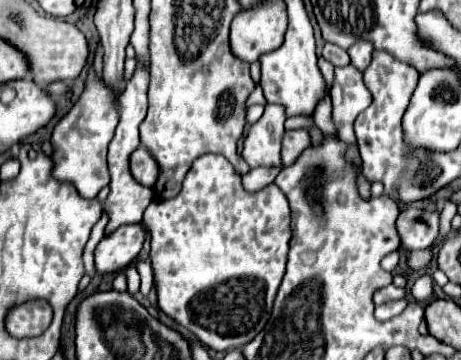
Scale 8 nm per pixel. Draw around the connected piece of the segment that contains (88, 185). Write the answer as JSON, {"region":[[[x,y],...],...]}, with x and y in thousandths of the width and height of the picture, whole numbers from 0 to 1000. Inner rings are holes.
{"region":[[[197,186],[176,275],[163,286],[163,297],[115,358],[115,375],[111,375],[111,403],[115,403],[111,453],[115,453],[115,469],[111,469],[111,486],[124,503],[158,508],[167,536],[184,553],[210,547],[210,536],[228,514],[236,514],[232,403],[245,381],[254,336],[258,336],[258,319],[254,319],[254,303],[249,303],[245,253],[223,231],[223,219],[206,214],[202,186]]]}

